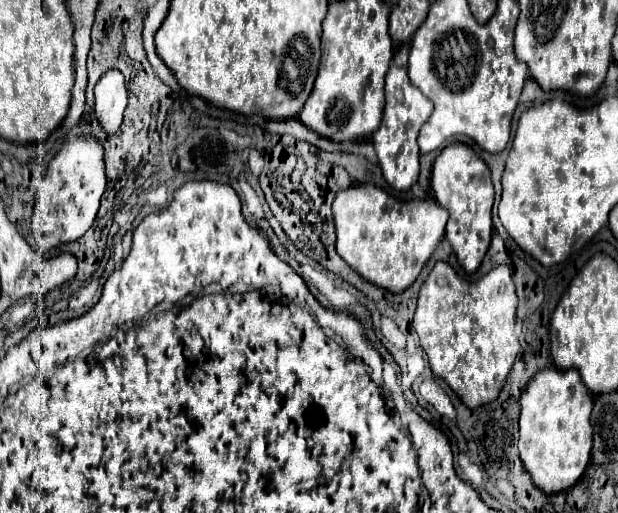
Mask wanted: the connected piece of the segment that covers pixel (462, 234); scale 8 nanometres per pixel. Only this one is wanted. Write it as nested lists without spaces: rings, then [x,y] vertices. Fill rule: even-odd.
[[[454,143],[446,147],[432,167],[432,189],[434,199],[450,215],[446,225],[446,239],[452,245],[460,265],[474,273],[484,253],[488,251],[492,239],[492,203],[494,203],[494,185],[490,181],[490,169],[486,163],[464,143]]]

